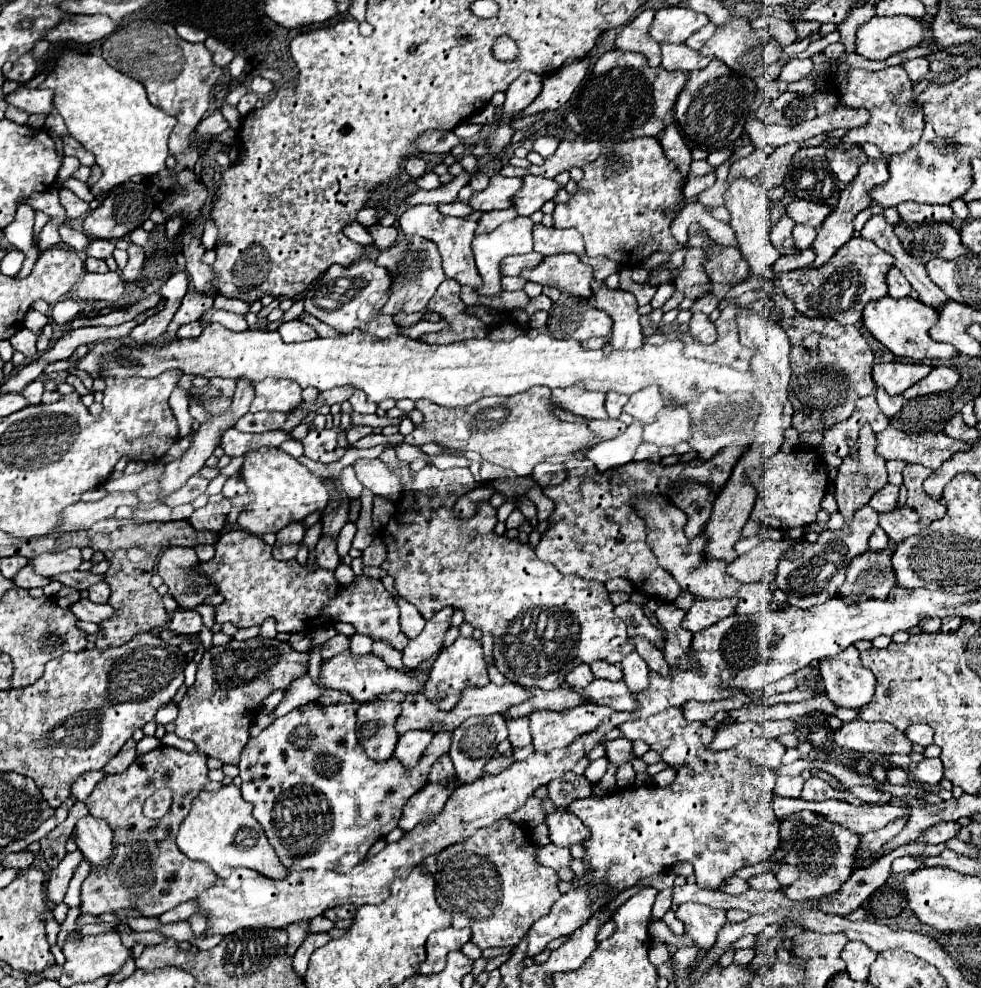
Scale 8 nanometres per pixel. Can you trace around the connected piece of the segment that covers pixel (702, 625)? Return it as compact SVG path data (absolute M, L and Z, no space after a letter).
M696 599L696 603L686 611L682 627L696 633L702 631L720 619L732 615L736 611L738 599Z

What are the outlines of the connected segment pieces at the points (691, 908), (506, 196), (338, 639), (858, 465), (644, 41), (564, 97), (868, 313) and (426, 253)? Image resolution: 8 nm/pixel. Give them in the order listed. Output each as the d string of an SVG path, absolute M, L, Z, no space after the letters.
M682 903L676 911L676 917L684 923L686 935L702 951L714 947L718 929L722 929L726 925L724 909L710 909L706 905L698 905L698 903Z
M494 175L490 177L490 185L474 193L470 199L470 207L474 211L494 211L494 209L508 209L512 207L512 197L520 191L522 179L520 177L504 177L504 175Z
M336 635L336 637L332 637L328 643L324 643L324 647L322 647L322 659L326 661L326 659L332 659L334 655L338 655L338 653L342 653L342 651L346 651L346 649L350 649L350 637L346 637L346 635Z
M864 425L860 429L860 451L858 451L858 457L852 459L852 457L844 457L842 465L840 465L840 471L838 471L838 477L834 479L834 485L836 485L836 491L834 491L834 497L838 501L838 511L842 513L844 521L850 523L850 519L854 517L854 511L858 511L858 507L864 507L868 505L868 501L872 499L872 495L882 489L886 483L888 483L888 473L886 473L886 465L884 461L876 455L874 447L876 447L876 439L874 439L874 431Z
M644 9L634 21L630 21L620 35L616 37L616 47L624 49L624 51L636 51L646 55L648 63L652 67L660 65L660 43L656 43L654 39L650 39L650 25L654 21L654 9Z
M584 57L580 61L574 61L572 65L564 65L556 73L546 75L542 93L524 111L520 111L516 115L516 119L536 115L536 113L542 113L542 111L548 111L548 109L560 109L570 99L572 91L584 79L584 75L588 71L588 65L590 65L590 59Z
M890 295L870 301L864 309L864 325L866 329L882 343L886 345L896 357L906 357L910 361L922 363L930 359L940 359L940 361L950 361L958 357L958 351L946 343L936 343L930 339L930 329L938 321L938 311L934 307L924 305L920 299L904 297L904 299L894 299Z
M406 235L404 239L396 241L390 249L382 251L376 259L378 265L386 267L392 275L392 295L388 299L388 303L382 307L380 315L398 315L398 313L416 313L422 311L428 301L432 299L432 295L436 293L438 285L446 279L444 271L442 271L442 259L438 255L436 247L424 247L424 239L422 237L412 237Z

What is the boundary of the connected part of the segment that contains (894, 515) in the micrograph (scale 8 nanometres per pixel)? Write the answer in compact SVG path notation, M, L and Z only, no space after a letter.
M906 465L904 467L904 485L908 487L908 501L890 513L880 515L880 527L886 531L892 543L902 543L914 533L926 529L934 519L942 519L946 507L940 501L930 499L926 491L922 491L922 483L934 471L922 465Z

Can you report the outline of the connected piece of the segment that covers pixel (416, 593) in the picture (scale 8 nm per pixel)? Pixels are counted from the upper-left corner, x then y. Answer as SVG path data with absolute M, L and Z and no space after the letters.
M384 449L380 459L392 467L400 467L402 485L414 493L416 505L408 511L396 513L390 523L380 531L380 537L386 543L388 559L382 563L382 569L394 577L394 587L400 597L412 603L424 619L430 619L440 607L452 605L464 613L464 621L484 633L494 635L494 665L510 681L522 687L540 687L556 689L564 683L564 677L578 667L580 663L592 663L596 659L618 665L624 655L634 651L630 637L626 633L626 623L614 615L614 603L604 583L588 581L578 575L562 575L552 563L540 561L530 543L520 543L518 539L500 537L494 533L497 524L496 509L488 503L478 505L478 513L462 521L454 515L452 507L458 497L472 491L476 481L466 467L436 469L426 465L422 471L410 479L410 469L400 461L394 449Z

